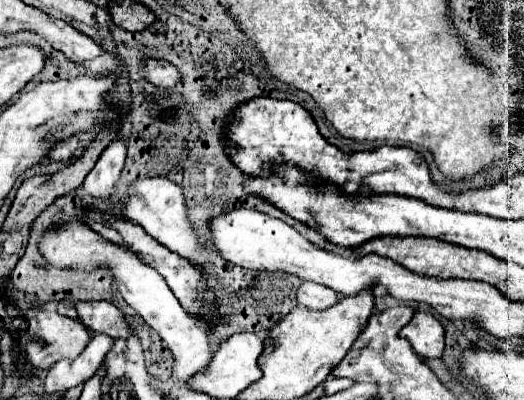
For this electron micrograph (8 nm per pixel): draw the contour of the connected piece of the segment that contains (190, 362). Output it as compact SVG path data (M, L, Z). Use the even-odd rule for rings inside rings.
M71 221L53 229L47 229L39 237L39 253L43 259L59 269L83 269L83 271L95 271L95 269L109 269L113 273L113 279L117 283L117 289L121 297L135 309L135 313L165 339L167 347L171 349L175 357L175 371L173 377L179 381L187 381L197 371L203 371L209 365L209 359L213 357L213 349L207 343L207 331L197 325L197 321L177 303L177 297L173 291L169 291L165 279L149 265L145 265L133 251L123 249L121 245L101 237L95 233L89 225L81 221Z

